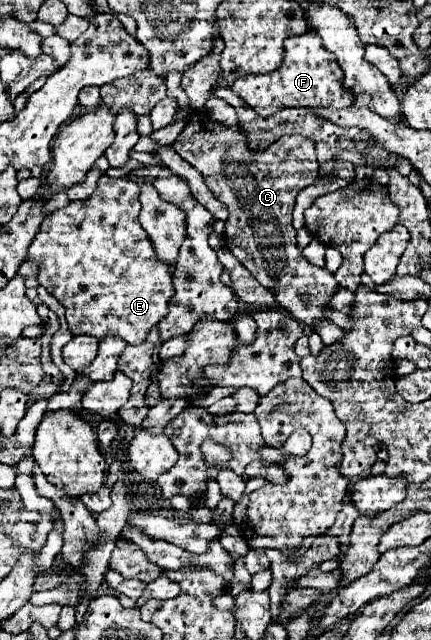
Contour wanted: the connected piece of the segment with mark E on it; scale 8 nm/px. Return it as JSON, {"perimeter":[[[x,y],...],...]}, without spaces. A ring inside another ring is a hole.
{"perimeter":[[[103,176],[95,194],[85,202],[71,202],[47,216],[29,246],[29,260],[39,264],[39,286],[55,296],[67,310],[67,324],[73,336],[89,334],[95,338],[119,336],[127,344],[141,344],[147,332],[167,316],[167,304],[173,296],[171,268],[159,262],[147,232],[139,224],[139,186],[129,178]]]}

